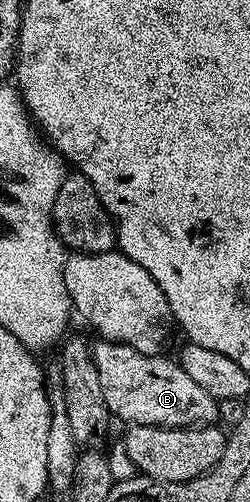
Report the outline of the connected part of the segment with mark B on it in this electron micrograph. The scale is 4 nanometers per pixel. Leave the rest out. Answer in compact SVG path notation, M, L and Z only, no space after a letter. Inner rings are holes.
M98 339L92 345L94 351L94 362L96 363L96 372L100 375L100 387L104 391L104 403L108 407L111 416L118 417L125 423L130 425L162 425L165 429L184 429L187 427L197 427L199 425L212 425L219 420L218 418L218 402L212 396L208 395L208 391L204 391L204 387L200 387L200 383L196 383L196 379L192 379L192 375L188 375L188 371L184 371L181 364L177 360L174 361L170 357L159 354L141 354L140 351L134 350L129 345L124 345L118 341L107 341Z

